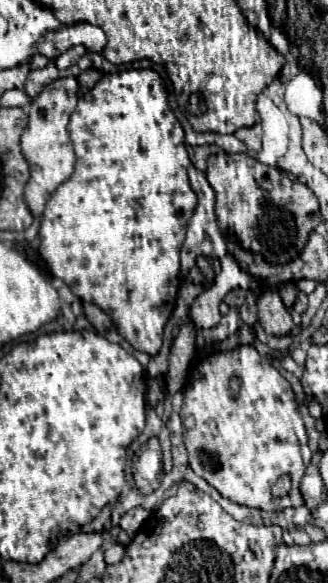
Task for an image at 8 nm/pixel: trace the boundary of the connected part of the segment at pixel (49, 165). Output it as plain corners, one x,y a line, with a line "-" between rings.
59,78
43,88
43,92
29,106
29,122
21,136
21,150
29,164
31,178
25,186
25,200
33,216
41,216
51,194
61,186
75,166
75,152
67,132
67,122
77,104
77,78

